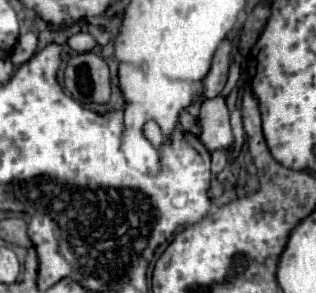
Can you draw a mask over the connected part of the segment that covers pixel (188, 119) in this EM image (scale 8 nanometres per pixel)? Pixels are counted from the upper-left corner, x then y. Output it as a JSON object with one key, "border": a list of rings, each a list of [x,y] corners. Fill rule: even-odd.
{"border":[[[183,112],[183,114],[181,114],[181,126],[183,126],[187,132],[191,132],[191,134],[199,134],[199,132],[201,132],[201,126],[199,126],[197,118],[193,118],[189,112]]]}

